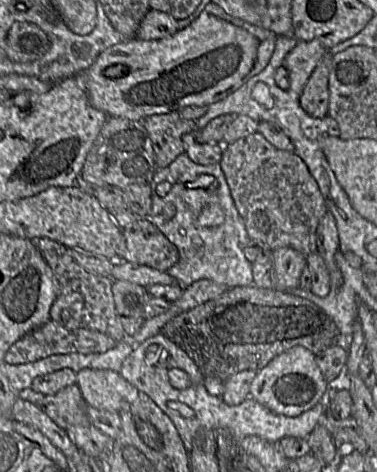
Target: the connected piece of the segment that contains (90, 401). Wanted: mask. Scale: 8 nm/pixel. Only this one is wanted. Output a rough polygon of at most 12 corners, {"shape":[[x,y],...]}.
{"shape":[[84,368],[87,404],[119,412],[139,392],[119,372]]}

